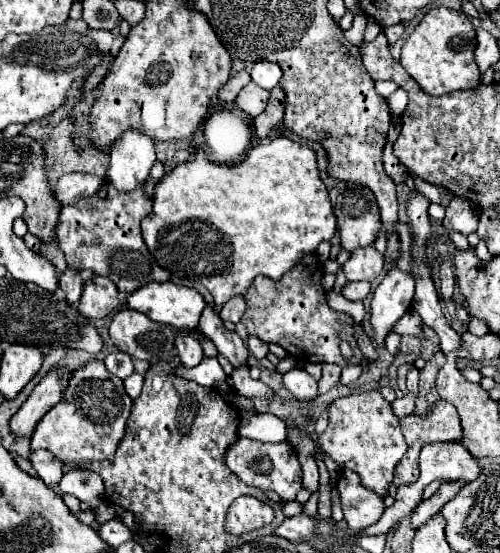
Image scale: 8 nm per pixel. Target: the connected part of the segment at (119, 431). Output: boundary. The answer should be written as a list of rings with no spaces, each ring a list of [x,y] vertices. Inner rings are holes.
[[[90,359],[80,365],[68,381],[64,397],[38,423],[32,435],[32,451],[52,451],[62,463],[102,461],[114,459],[116,447],[124,437],[126,419],[130,415],[132,399],[124,391],[122,379],[112,377],[102,359]]]

